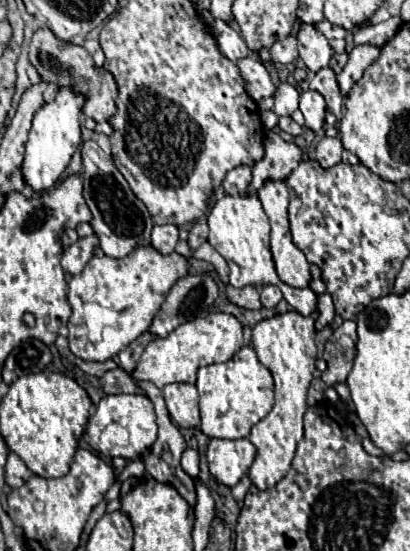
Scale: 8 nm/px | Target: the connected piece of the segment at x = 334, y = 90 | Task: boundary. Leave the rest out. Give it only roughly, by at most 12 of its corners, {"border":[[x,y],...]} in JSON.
{"border":[[332,68],[318,70],[310,90],[324,96],[328,110],[340,116],[340,94]]}

